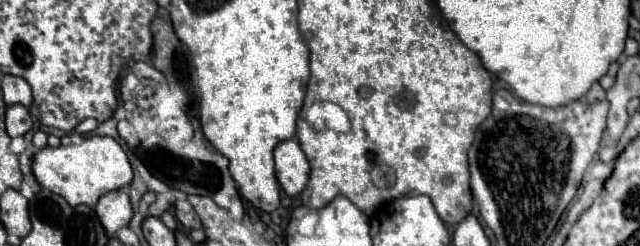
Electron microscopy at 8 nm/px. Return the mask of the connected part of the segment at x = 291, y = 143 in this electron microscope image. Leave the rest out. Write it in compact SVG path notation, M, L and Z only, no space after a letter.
M296 137L284 139L274 149L274 161L276 161L276 177L288 195L298 195L304 191L308 183L308 159L300 149L300 143Z

